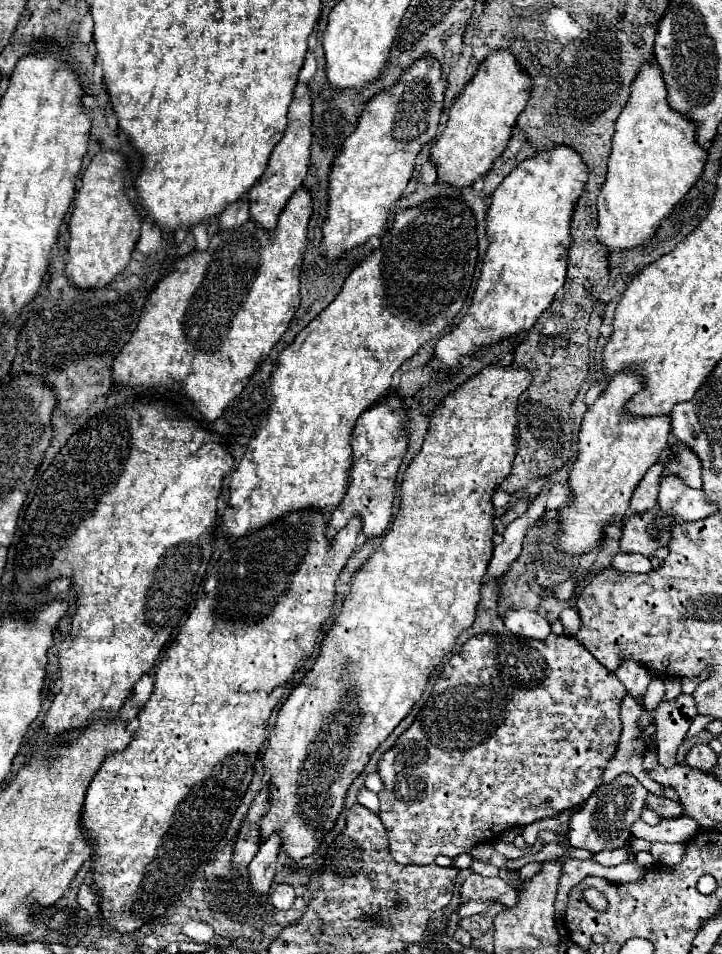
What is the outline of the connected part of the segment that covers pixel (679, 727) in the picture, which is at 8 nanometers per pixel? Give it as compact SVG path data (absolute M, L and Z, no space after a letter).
M681 694L673 702L661 702L655 714L657 722L657 750L659 750L659 762L667 766L675 764L675 754L679 744L683 742L693 718L697 716L695 700L693 696Z

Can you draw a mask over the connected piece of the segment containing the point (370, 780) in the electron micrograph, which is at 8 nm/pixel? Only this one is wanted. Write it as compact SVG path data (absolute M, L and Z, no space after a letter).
M371 772L371 774L367 774L367 778L365 778L365 788L369 788L369 790L375 792L375 794L379 794L385 786L383 786L381 776L379 776L377 772Z

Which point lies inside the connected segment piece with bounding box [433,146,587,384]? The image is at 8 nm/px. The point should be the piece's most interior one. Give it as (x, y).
(528, 219)

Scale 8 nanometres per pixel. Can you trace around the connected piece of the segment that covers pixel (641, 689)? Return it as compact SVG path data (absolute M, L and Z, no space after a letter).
M623 662L615 670L615 676L625 686L627 694L633 698L645 696L647 684L651 682L651 674L647 672L647 668L639 668L639 664L635 664L635 662Z

